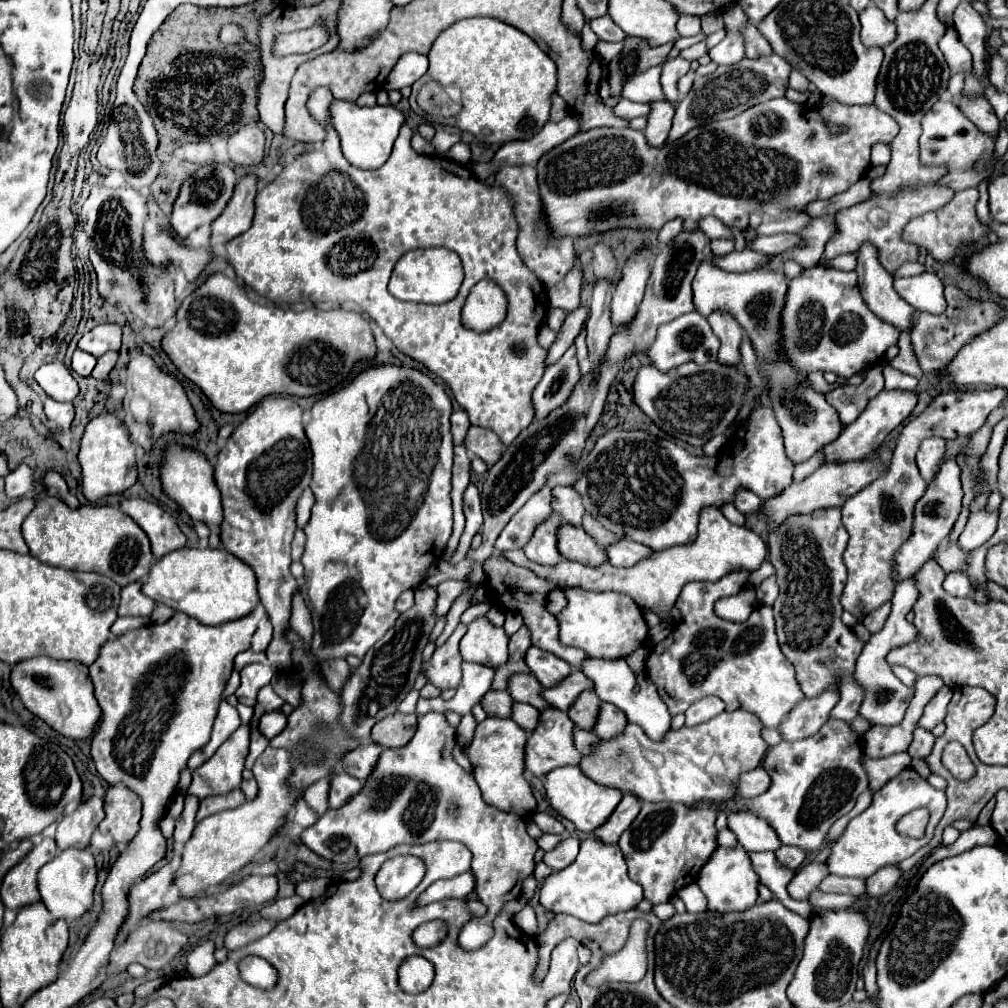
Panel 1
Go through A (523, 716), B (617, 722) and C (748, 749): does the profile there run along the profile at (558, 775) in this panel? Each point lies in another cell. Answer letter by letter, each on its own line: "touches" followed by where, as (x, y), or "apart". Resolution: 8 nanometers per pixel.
A: apart
B: apart
C: touches (595, 781)

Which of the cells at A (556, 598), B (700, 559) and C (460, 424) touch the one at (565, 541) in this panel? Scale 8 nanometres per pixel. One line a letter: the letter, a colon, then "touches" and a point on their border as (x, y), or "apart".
A: apart
B: touches (583, 563)
C: apart

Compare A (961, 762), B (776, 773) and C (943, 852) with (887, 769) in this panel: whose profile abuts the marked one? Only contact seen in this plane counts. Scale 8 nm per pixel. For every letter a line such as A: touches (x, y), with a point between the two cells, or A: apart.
A: apart
B: touches (864, 770)
C: apart

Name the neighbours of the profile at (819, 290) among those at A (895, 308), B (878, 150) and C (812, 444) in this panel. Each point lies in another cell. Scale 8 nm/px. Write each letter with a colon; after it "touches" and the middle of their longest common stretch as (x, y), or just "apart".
A: touches (869, 306)
B: apart
C: touches (780, 337)

